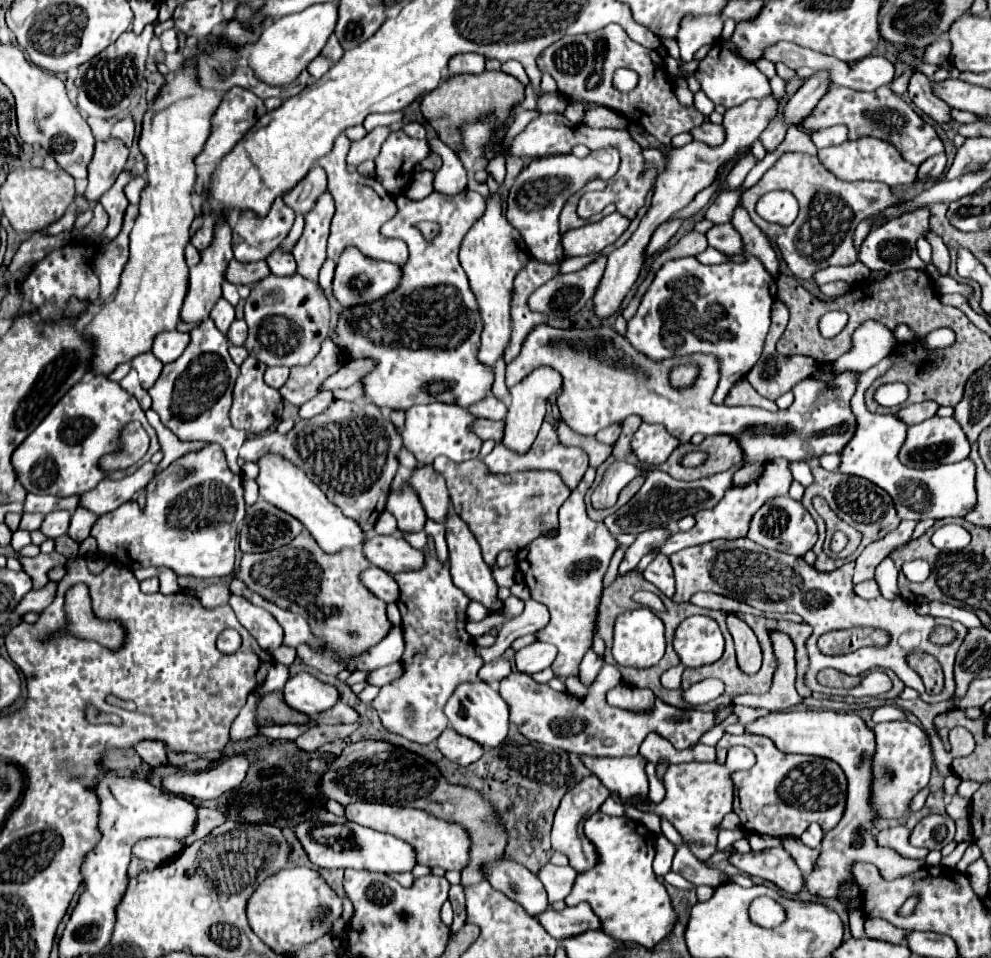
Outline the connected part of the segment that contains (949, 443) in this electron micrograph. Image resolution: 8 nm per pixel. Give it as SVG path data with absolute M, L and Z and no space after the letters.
M928 418L920 424L914 424L908 428L908 438L900 450L900 462L912 468L932 468L940 464L950 464L950 462L960 462L968 458L970 454L970 442L960 428L960 424L954 418Z

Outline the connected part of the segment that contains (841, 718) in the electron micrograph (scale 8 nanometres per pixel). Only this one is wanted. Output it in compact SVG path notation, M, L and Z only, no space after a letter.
M806 710L806 712L772 712L746 726L746 732L772 738L780 750L786 754L810 754L830 758L842 766L848 778L848 802L844 818L836 828L826 832L822 842L822 854L816 862L812 874L806 876L806 890L818 898L836 898L838 886L844 880L850 880L848 868L852 862L870 862L878 866L882 878L894 880L898 876L916 872L924 866L924 860L904 858L892 848L878 846L874 840L874 820L876 810L872 808L872 758L876 752L876 738L872 728L852 712L830 712L830 710Z

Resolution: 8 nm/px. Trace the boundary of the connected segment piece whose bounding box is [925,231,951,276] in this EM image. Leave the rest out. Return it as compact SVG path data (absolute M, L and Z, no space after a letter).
M930 231L925 238L932 247L931 263L934 264L934 266L940 266L940 272L942 272L942 276L944 276L944 274L948 274L948 268L950 268L951 259L948 248L943 243L942 238Z

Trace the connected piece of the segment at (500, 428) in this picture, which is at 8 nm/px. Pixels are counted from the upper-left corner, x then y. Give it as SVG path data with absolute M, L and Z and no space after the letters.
M480 418L480 420L472 426L472 430L476 430L476 434L480 434L482 440L492 438L492 440L500 442L500 440L502 440L502 432L504 432L504 422L502 422L502 420L496 422L496 420Z

